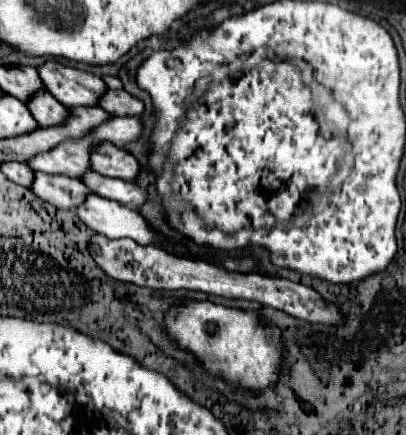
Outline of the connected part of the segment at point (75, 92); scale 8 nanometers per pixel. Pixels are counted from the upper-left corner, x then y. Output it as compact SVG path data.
M46 62L38 68L38 74L44 80L46 90L68 108L98 106L102 94L108 90L100 76L62 66L58 62Z

